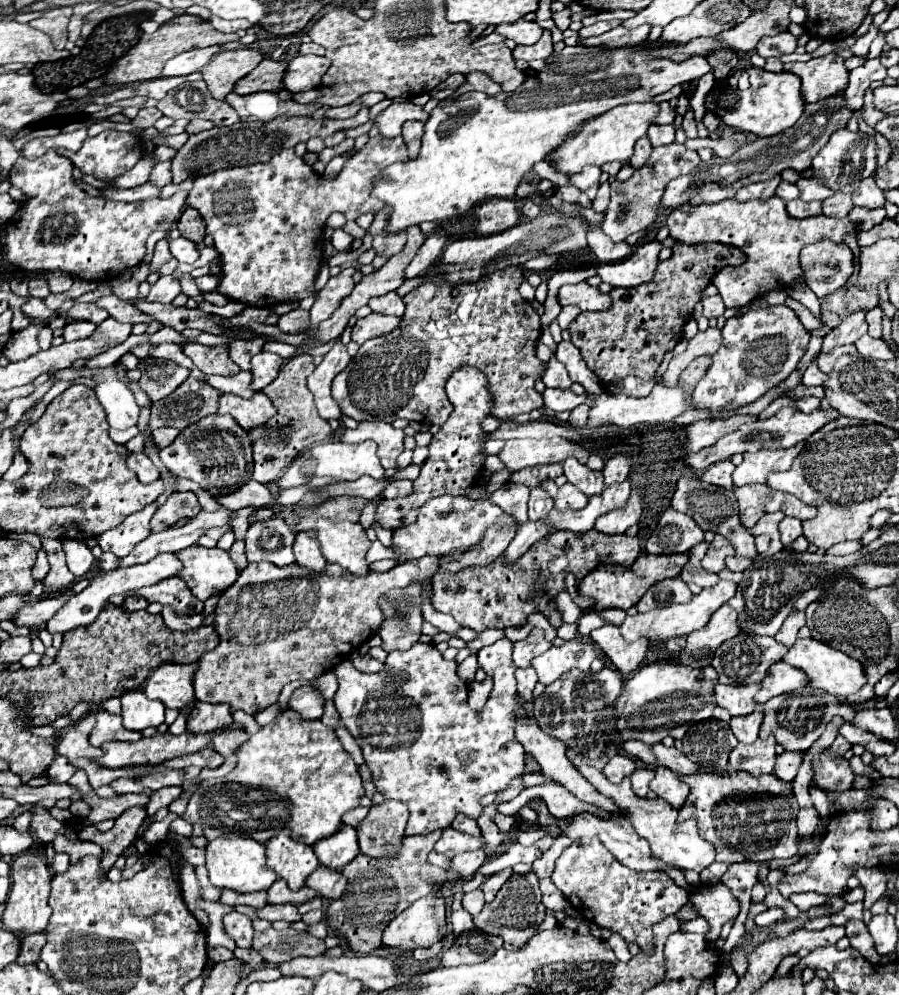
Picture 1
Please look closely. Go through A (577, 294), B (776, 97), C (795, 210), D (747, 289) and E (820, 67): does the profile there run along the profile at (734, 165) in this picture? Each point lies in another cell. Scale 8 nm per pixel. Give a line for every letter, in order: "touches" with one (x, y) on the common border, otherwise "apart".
A: apart
B: touches (784, 129)
C: apart
D: touches (702, 203)
E: touches (822, 98)

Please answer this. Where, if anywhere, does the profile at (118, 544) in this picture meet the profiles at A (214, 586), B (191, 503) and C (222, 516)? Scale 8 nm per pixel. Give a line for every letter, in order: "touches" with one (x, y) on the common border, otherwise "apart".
A: apart
B: touches (151, 520)
C: touches (135, 546)

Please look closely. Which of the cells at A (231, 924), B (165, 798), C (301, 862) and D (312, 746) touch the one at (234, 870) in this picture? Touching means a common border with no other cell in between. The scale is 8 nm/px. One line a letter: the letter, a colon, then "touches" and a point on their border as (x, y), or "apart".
A: apart
B: apart
C: touches (267, 863)
D: touches (238, 837)

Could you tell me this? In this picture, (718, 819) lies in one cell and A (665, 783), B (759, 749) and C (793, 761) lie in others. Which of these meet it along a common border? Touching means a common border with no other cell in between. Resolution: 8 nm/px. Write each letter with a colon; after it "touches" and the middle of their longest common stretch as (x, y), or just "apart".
A: touches (689, 789)
B: touches (750, 773)
C: touches (781, 779)

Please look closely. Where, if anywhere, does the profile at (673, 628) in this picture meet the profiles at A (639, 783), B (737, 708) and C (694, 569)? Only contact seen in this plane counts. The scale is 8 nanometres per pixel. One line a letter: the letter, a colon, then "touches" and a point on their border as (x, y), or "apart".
A: apart
B: apart
C: touches (712, 585)

